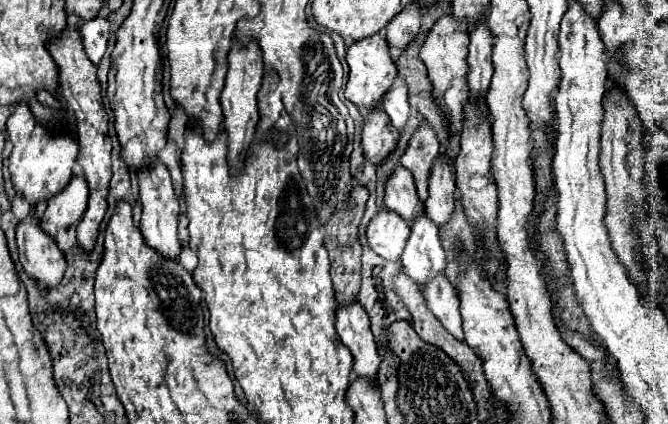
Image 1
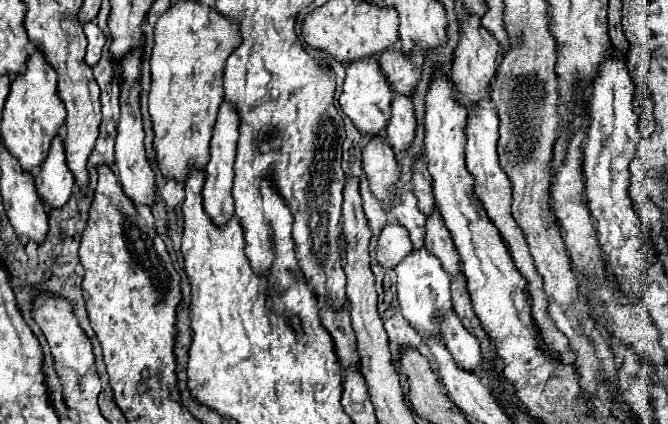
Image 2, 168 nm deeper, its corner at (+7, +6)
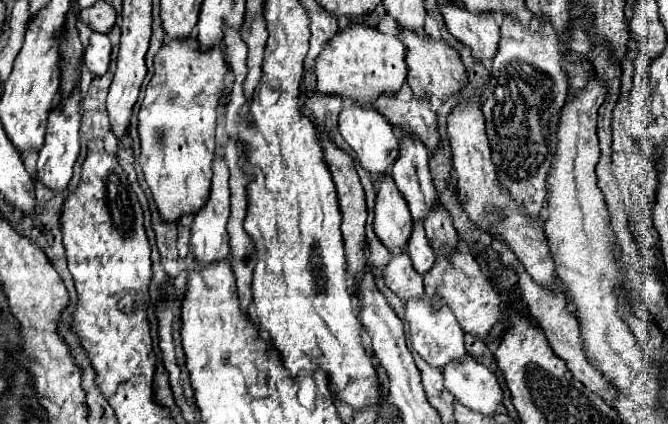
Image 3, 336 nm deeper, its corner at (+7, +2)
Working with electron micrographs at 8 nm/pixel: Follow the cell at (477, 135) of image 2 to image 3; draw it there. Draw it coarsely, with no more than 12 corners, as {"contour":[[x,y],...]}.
{"contour":[[493,237],[491,247],[517,271],[521,295],[553,353],[605,403],[617,389],[591,363],[563,295],[549,295]]}

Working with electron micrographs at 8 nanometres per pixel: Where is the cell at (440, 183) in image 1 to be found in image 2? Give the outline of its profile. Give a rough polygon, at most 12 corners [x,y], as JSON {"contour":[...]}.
{"contour":[[439,211],[425,223],[425,247],[449,275],[461,271],[457,249]]}

